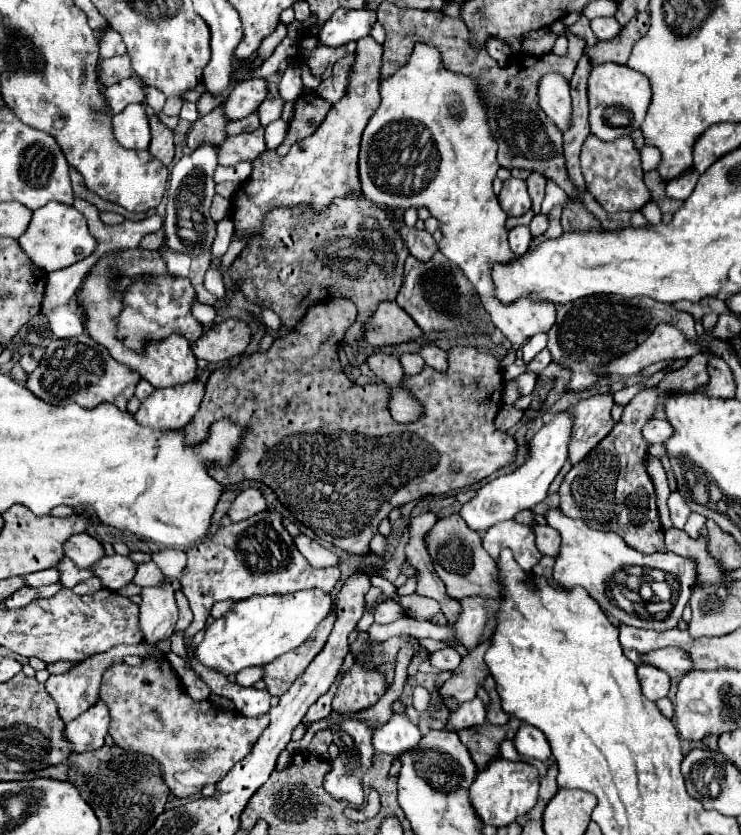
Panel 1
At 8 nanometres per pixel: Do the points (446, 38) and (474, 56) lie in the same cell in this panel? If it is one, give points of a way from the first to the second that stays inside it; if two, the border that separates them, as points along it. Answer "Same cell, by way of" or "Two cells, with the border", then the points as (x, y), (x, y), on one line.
Same cell, by way of (459, 45)

